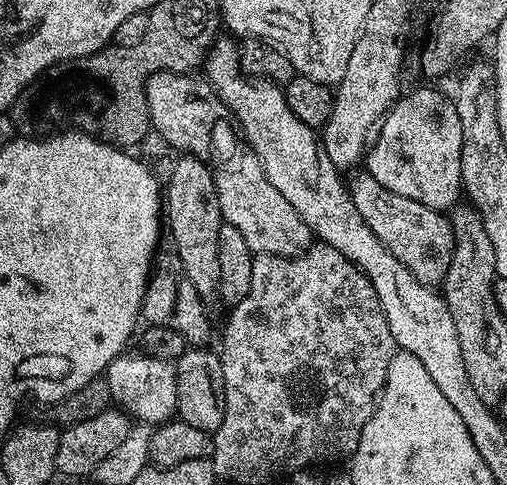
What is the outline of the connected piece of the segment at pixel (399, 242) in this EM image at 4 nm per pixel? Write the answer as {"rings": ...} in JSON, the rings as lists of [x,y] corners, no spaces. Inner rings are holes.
{"rings":[[[368,170],[358,171],[357,174],[347,191],[355,202],[355,210],[359,210],[365,224],[371,226],[375,238],[379,238],[379,242],[387,246],[387,250],[391,250],[391,254],[395,254],[395,258],[399,258],[399,262],[403,262],[403,266],[407,266],[407,270],[419,278],[419,282],[430,286],[444,285],[455,250],[455,234],[450,217],[445,212],[423,206],[423,202],[403,198],[403,194],[387,190],[387,186],[379,186]]]}

